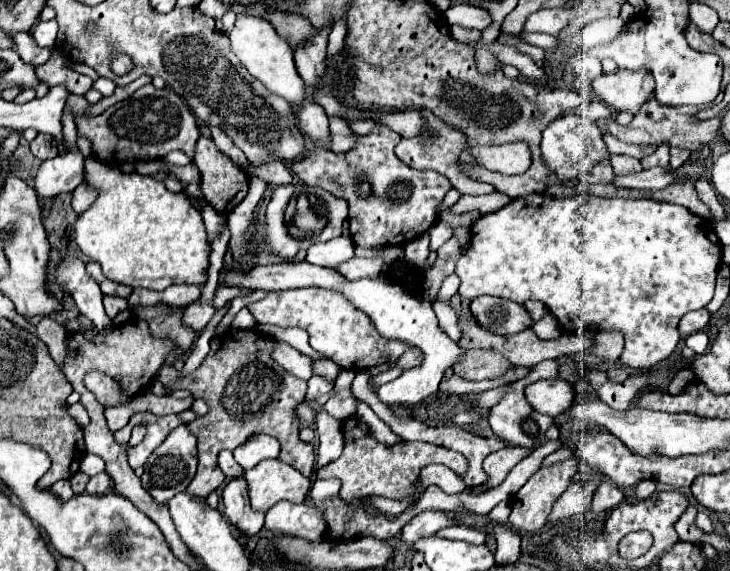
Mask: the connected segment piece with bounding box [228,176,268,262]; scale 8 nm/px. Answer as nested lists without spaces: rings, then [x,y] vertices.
[[[258,176],[250,178],[250,190],[248,196],[228,214],[228,228],[230,228],[230,250],[234,254],[236,262],[242,262],[248,256],[248,236],[250,226],[254,220],[254,208],[260,202],[268,182],[260,180]]]

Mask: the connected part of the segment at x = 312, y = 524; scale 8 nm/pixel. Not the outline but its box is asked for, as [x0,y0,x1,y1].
[266,502,326,542]

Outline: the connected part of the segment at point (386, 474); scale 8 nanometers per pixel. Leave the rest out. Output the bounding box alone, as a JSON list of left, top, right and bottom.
[316,422,466,504]

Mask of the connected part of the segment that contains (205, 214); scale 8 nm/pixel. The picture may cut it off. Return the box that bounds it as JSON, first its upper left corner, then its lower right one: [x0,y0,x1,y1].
[196,200,226,244]

